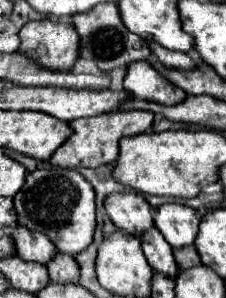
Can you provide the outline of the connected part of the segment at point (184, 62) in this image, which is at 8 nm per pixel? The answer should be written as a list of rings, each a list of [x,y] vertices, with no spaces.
[[[149,44],[153,54],[163,60],[163,64],[171,64],[171,68],[191,68],[191,64],[195,64],[187,54],[183,52],[171,52],[171,50],[163,50],[159,44]]]

